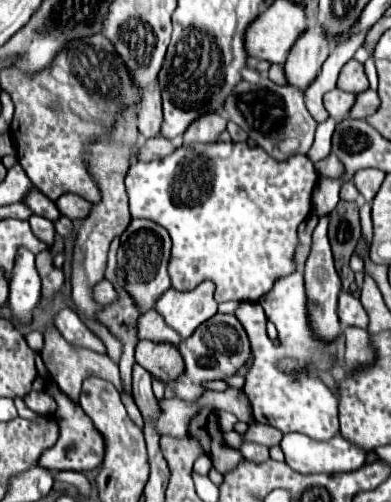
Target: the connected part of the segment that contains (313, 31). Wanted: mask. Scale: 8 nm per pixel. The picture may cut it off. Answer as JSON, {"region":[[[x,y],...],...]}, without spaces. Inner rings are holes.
{"region":[[[316,23],[314,27],[308,27],[300,39],[292,45],[292,51],[286,59],[286,77],[290,85],[296,85],[298,89],[306,89],[318,75],[322,63],[330,55],[328,39],[324,35],[324,27]]]}

